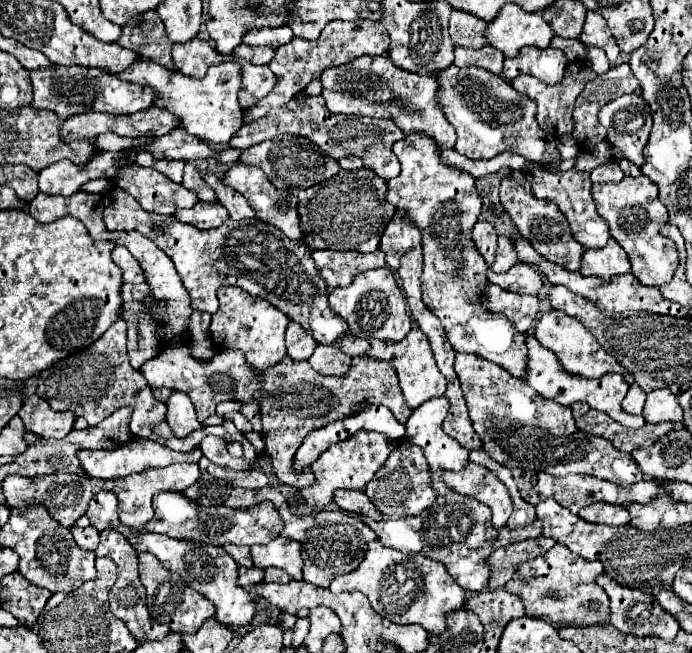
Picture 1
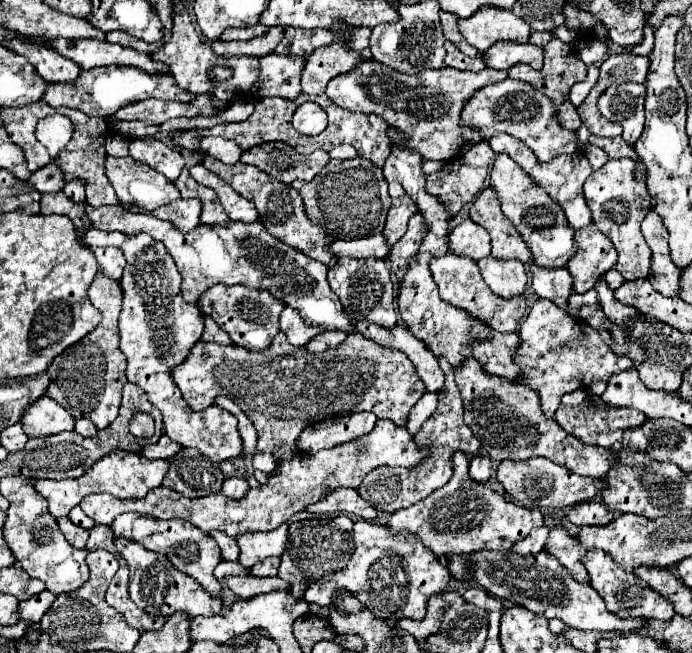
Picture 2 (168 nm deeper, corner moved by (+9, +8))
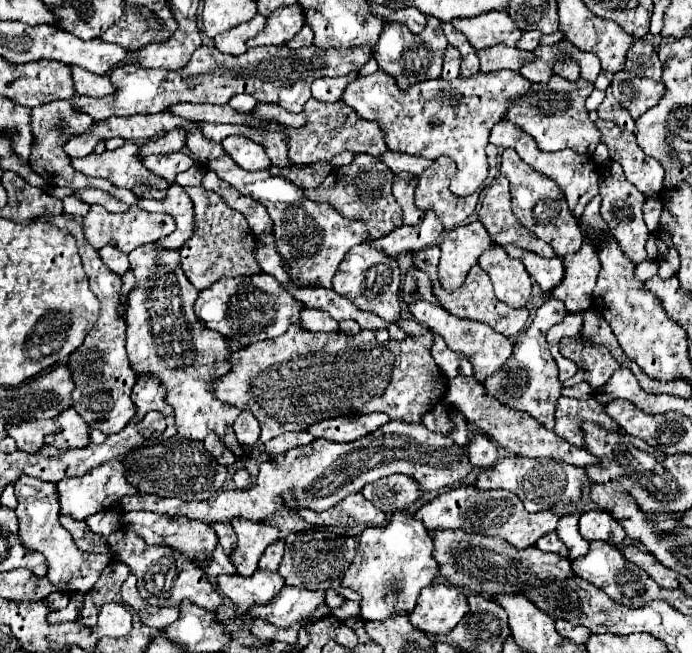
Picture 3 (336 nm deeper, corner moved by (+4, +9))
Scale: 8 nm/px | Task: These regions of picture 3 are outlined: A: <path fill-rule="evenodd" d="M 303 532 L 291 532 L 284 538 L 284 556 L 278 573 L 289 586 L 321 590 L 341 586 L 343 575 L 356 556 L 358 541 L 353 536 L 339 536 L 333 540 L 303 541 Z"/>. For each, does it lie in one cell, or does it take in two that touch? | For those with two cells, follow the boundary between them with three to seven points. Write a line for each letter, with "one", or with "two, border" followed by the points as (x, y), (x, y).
A: one

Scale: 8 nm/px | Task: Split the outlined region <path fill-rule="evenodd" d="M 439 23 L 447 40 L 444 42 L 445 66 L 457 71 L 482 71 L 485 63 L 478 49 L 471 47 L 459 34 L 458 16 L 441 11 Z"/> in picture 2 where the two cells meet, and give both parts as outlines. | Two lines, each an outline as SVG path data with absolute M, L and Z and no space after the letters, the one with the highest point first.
M441 11L439 23L440 26L442 26L442 33L444 37L446 37L446 40L454 43L454 46L458 47L458 50L464 53L464 55L472 58L480 55L478 49L476 49L476 47L471 47L471 45L466 43L464 38L462 38L462 35L459 34L458 16L447 13L445 11Z
M450 41L444 42L445 49L445 66L457 71L482 71L485 68L482 56L467 57L464 55L458 47L454 46L454 43Z

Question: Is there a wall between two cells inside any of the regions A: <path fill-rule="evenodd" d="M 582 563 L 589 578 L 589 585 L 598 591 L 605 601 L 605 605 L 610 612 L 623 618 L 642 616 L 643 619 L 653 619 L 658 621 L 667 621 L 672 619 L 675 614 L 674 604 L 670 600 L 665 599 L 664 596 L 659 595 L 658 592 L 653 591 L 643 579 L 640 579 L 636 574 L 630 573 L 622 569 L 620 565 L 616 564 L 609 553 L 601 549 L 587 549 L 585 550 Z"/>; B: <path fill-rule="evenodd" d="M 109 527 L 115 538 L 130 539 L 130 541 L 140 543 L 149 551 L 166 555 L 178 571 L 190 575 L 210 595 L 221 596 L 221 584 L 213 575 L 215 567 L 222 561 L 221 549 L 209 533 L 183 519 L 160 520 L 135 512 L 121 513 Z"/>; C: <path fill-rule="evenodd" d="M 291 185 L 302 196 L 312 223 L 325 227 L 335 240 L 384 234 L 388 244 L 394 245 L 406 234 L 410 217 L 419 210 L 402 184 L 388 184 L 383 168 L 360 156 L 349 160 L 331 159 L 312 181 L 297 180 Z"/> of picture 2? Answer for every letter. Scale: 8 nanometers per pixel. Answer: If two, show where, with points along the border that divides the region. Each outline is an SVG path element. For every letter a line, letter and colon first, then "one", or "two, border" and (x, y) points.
A: one
B: one
C: two, border (389, 184), (388, 193), (391, 205), (386, 215), (383, 233)

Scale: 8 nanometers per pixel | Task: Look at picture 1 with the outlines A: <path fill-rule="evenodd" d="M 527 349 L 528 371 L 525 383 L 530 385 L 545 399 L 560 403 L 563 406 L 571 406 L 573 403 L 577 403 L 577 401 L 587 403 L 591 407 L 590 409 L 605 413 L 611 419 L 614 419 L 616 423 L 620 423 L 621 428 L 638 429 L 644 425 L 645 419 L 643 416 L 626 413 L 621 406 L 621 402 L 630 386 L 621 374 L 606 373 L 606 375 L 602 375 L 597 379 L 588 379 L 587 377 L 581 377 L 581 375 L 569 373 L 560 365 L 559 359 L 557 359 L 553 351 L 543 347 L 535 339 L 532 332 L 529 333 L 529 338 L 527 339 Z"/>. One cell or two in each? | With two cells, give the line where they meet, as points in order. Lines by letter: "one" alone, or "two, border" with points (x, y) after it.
A: one

